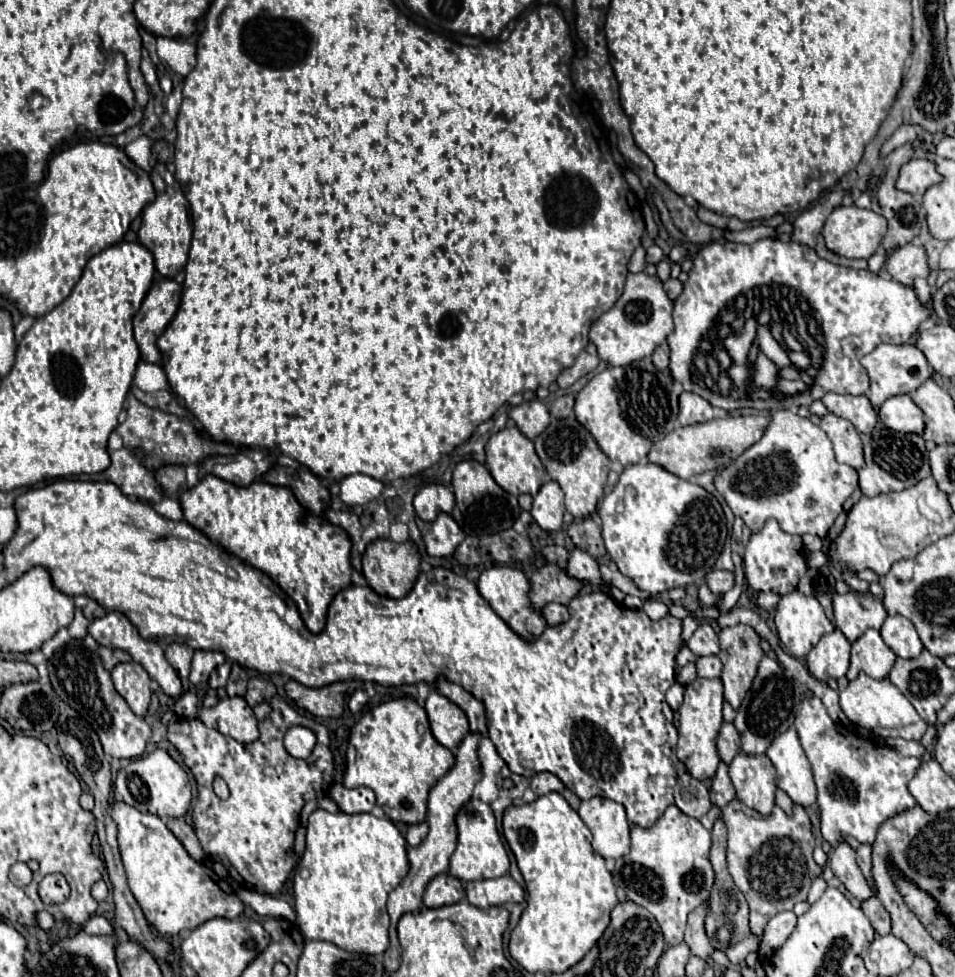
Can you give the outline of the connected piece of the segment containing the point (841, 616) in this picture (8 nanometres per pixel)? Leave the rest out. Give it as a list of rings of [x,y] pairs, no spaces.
[[[845,593],[833,597],[833,611],[835,611],[835,627],[843,631],[843,635],[853,643],[859,639],[867,629],[879,629],[887,611],[883,603],[873,597],[873,593]]]

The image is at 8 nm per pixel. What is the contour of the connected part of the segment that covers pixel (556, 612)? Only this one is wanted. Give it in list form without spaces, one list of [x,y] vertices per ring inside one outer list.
[[[547,603],[543,607],[543,615],[545,615],[549,625],[559,625],[559,623],[565,623],[569,619],[569,611],[561,603]]]

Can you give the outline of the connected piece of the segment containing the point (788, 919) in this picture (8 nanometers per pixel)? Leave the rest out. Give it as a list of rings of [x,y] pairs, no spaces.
[[[783,911],[765,925],[765,933],[761,937],[759,947],[759,959],[769,959],[787,941],[787,937],[795,929],[795,919],[797,915],[793,911]]]

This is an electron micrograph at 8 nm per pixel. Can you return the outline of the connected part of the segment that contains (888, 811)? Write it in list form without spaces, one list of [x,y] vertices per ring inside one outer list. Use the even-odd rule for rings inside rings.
[[[819,697],[803,699],[801,711],[795,717],[795,729],[813,767],[821,833],[829,843],[853,837],[859,843],[871,845],[883,821],[917,805],[913,795],[907,791],[907,783],[919,769],[921,759],[905,757],[893,747],[879,745],[869,737],[849,731],[841,723],[835,723],[827,715]]]

